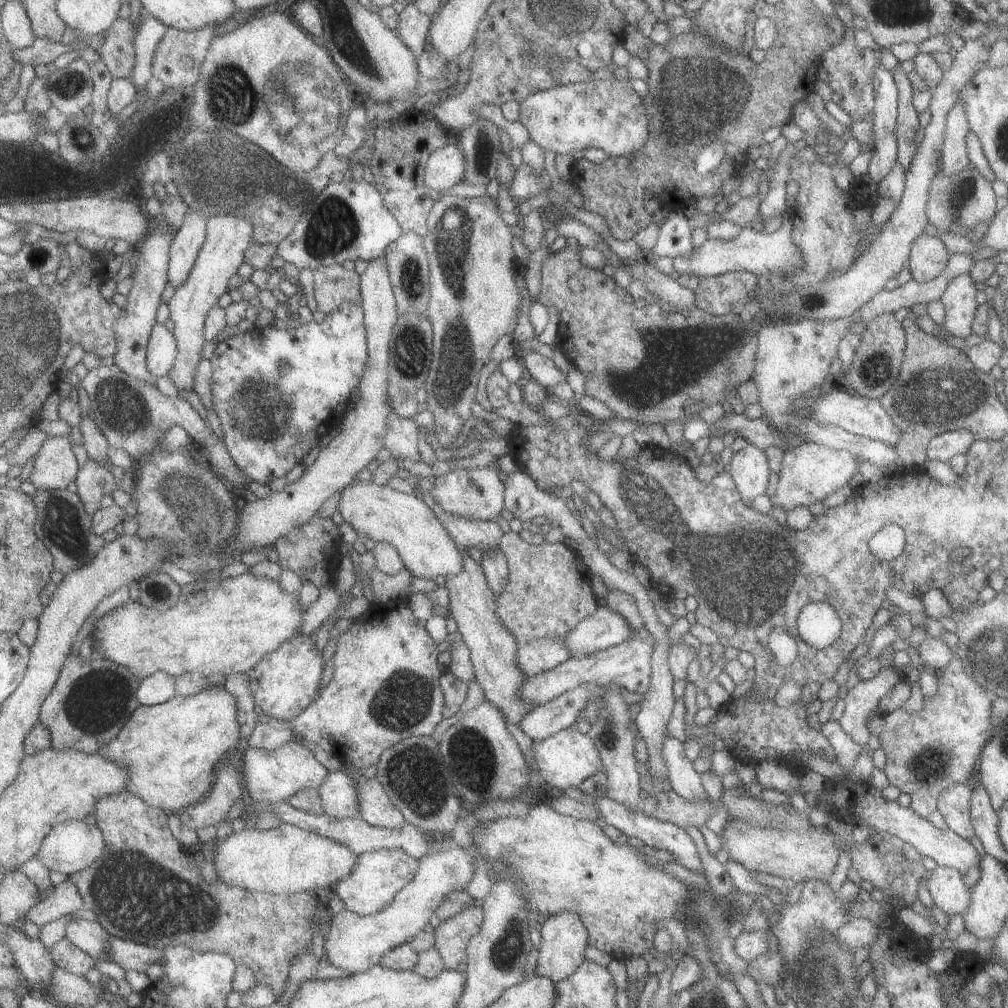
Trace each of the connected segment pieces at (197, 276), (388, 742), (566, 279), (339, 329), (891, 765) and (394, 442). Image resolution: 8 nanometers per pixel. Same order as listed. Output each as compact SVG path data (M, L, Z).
M221 214L209 220L207 242L203 246L188 282L176 290L168 304L170 318L175 322L174 333L179 342L179 357L169 377L179 390L195 390L197 385L197 368L203 362L203 352L207 346L205 326L211 311L218 306L220 298L230 292L230 282L238 274L240 266L246 262L246 250L255 245L255 224L247 218L236 215Z
M406 596L389 603L377 602L339 638L334 655L334 676L330 684L323 688L319 699L300 716L289 721L263 714L255 733L250 737L250 744L275 751L291 743L296 736L303 736L303 744L307 747L313 749L318 745L358 770L378 765L384 752L403 740L435 736L436 728L444 720L446 694L440 680L445 672L438 662L440 652L437 640L427 629L427 621L420 621L414 616Z
M580 245L578 250L564 247L552 252L551 255L544 259L541 266L541 289L540 293L535 296L534 301L538 301L546 306L554 306L558 310L560 315L559 331L553 345L554 348L559 348L567 360L579 371L583 372L586 395L606 404L613 412L615 418L624 419L625 422L660 423L663 426L670 421L680 421L685 424L692 417L698 416L703 408L712 406L712 404L717 402L724 403L726 400L729 400L734 390L753 375L755 354L757 353L757 332L764 324L769 324L770 320L757 316L751 322L750 330L747 330L740 316L736 316L734 313L713 315L698 307L694 307L692 310L673 310L672 312L659 301L653 304L647 303L643 308L637 308L634 305L635 298L628 293L627 289L620 288L612 276L608 276L604 270L593 269L582 264L582 260L580 260L582 248Z
M363 300L344 303L320 323L312 321L287 329L270 324L219 344L211 358L215 366L215 411L222 421L227 447L249 480L270 484L276 478L286 477L304 462L324 436L341 428L353 408L352 396L356 396L356 388L360 388L370 366L370 356Z
M954 655L945 667L934 672L938 680L936 694L923 697L920 710L880 711L867 719L873 744L886 754L883 771L889 784L909 793L909 807L923 816L937 808L939 794L945 788L956 783L971 784L970 776L980 753L997 729L991 719L993 700L997 696L977 683L959 656Z
M395 410L388 421L387 448L399 460L423 461L420 452L420 426Z

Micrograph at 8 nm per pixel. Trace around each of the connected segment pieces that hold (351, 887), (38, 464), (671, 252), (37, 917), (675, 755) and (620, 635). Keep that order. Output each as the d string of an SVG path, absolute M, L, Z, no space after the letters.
M401 848L370 851L359 856L352 874L337 883L336 894L346 903L346 909L359 915L375 915L383 911L416 878L421 859Z
M69 435L48 437L43 443L29 478L38 490L66 489L76 482L81 469L74 446Z
M670 210L668 218L661 224L658 240L651 254L645 260L653 262L662 257L687 257L693 251L689 220L683 211Z
M72 879L60 883L52 896L37 904L28 914L27 918L41 928L66 915L79 914L84 909L85 900L80 889Z
M667 732L661 753L668 771L667 779L678 796L691 803L710 798L702 786L701 774L693 769L693 762L683 752L683 742L669 738Z
M599 605L595 613L583 618L564 640L569 656L581 659L624 642L630 636L627 620L605 605Z

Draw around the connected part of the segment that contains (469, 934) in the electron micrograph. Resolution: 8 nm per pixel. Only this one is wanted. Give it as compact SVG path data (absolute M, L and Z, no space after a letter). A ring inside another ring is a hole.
M474 906L442 922L438 928L434 929L437 934L436 947L442 953L447 969L467 972L469 946L482 923L483 910Z

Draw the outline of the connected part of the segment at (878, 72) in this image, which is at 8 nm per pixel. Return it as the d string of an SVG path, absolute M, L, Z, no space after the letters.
M882 64L874 67L873 87L875 92L873 116L873 155L867 174L879 182L894 168L897 162L898 95L892 73Z

